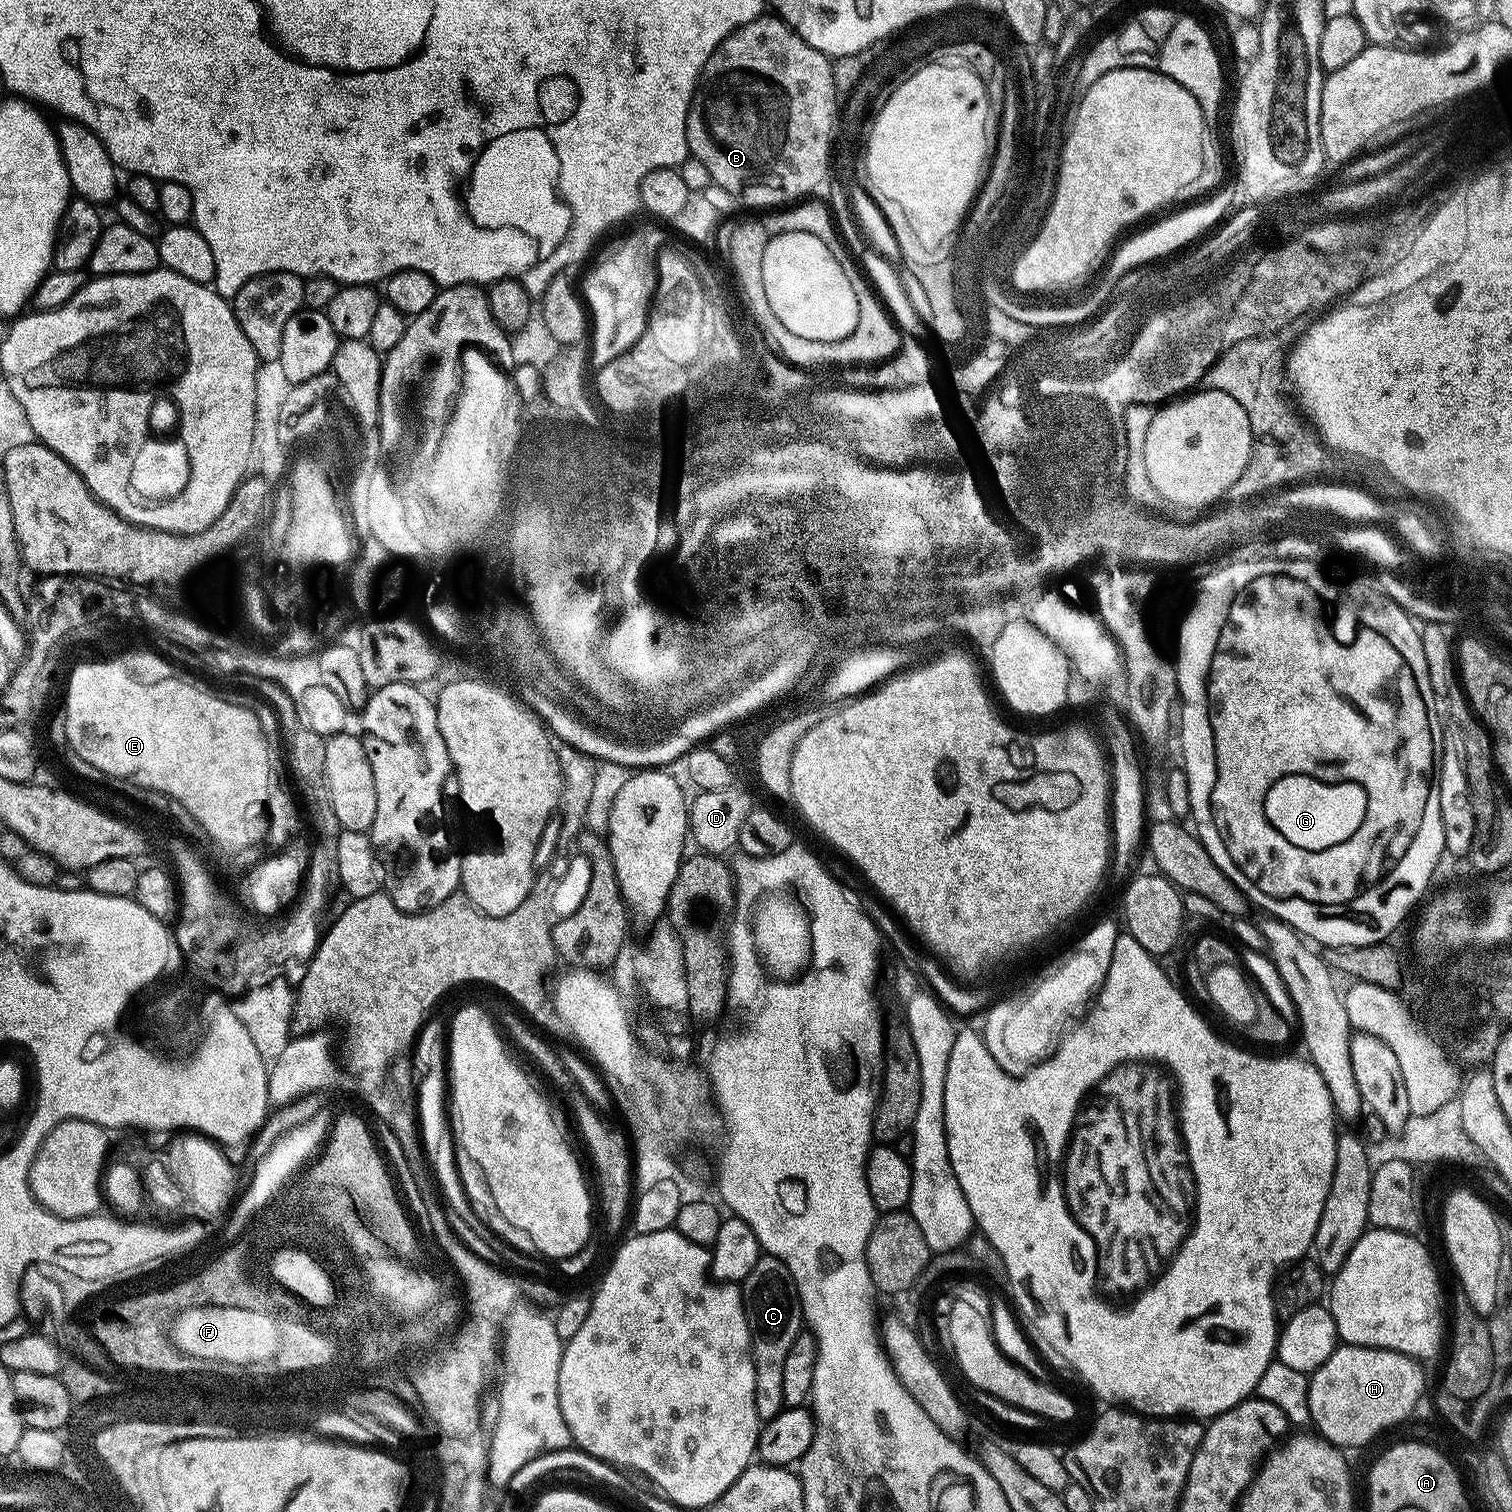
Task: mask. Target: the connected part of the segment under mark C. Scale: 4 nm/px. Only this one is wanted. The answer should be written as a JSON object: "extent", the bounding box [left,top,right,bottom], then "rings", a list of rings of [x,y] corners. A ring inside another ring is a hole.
{"extent":[742,1254,804,1421],"rings":[[[767,1254],[750,1270],[742,1282],[744,1313],[748,1319],[748,1333],[752,1335],[752,1361],[756,1375],[756,1412],[761,1421],[773,1420],[784,1408],[782,1398],[782,1366],[790,1346],[802,1335],[804,1312],[800,1309],[800,1295],[790,1270],[779,1260]]]}

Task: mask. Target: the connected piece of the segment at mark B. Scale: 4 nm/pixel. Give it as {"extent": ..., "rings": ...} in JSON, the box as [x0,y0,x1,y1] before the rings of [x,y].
{"extent":[686,14,838,210],"rings":[[[761,14],[757,20],[746,22],[741,28],[731,32],[716,47],[714,54],[710,54],[706,66],[700,71],[696,93],[692,96],[692,104],[688,107],[686,142],[691,159],[702,162],[702,166],[706,166],[706,170],[710,170],[712,183],[732,195],[737,205],[744,207],[745,204],[748,208],[776,210],[781,206],[791,205],[812,193],[813,185],[821,179],[821,173],[824,172],[824,158],[829,131],[832,129],[832,116],[838,106],[838,93],[834,84],[832,63],[833,61],[829,57],[825,56],[823,52],[814,50],[814,46],[807,44],[787,22],[775,14]]]}

